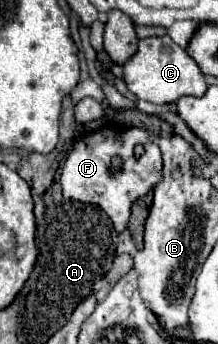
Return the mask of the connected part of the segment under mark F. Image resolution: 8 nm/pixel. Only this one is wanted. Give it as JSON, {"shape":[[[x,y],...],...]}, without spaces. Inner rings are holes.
{"shape":[[[104,125],[98,131],[84,133],[68,153],[62,173],[60,173],[60,185],[62,195],[66,199],[82,201],[98,205],[108,213],[108,217],[114,223],[114,229],[122,233],[130,219],[132,203],[138,197],[148,195],[158,183],[162,181],[162,153],[156,143],[150,141],[150,135],[146,129],[128,127],[120,129],[112,125]],[[142,144],[146,153],[142,157],[134,157],[134,145]],[[118,155],[124,161],[124,169],[120,173],[110,173],[110,161]]]}

